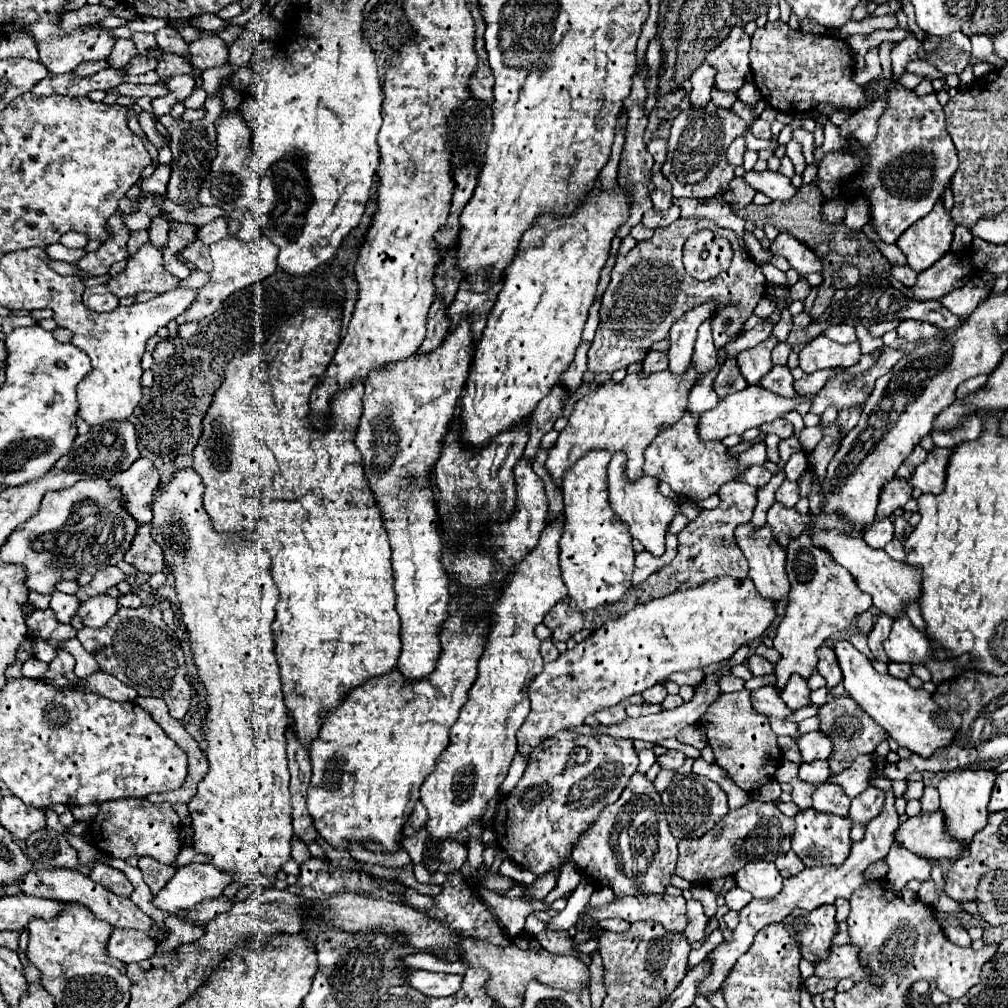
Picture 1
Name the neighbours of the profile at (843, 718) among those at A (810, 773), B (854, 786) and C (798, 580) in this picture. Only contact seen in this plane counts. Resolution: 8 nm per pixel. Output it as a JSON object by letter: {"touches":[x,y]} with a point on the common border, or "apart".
{"A":{"touches":[829,767]},"B":{"touches":[852,763]},"C":"apart"}

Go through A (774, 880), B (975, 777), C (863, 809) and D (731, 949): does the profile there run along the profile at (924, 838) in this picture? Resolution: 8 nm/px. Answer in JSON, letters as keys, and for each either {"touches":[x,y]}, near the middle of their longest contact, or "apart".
{"A":"apart","B":{"touches":[946,834]},"C":"apart","D":{"touches":[894,832]}}

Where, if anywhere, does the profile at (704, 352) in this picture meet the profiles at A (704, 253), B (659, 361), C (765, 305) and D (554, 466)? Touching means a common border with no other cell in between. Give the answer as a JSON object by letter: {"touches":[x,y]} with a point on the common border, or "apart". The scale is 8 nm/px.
{"A":"apart","B":"apart","C":"apart","D":{"touches":[695,372]}}

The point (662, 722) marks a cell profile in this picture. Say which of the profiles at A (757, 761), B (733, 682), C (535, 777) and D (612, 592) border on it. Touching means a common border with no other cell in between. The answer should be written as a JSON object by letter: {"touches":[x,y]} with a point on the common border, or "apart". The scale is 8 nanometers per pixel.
{"A":{"touches":[709,705]},"B":{"touches":[719,682]},"C":{"touches":[605,734]},"D":"apart"}

